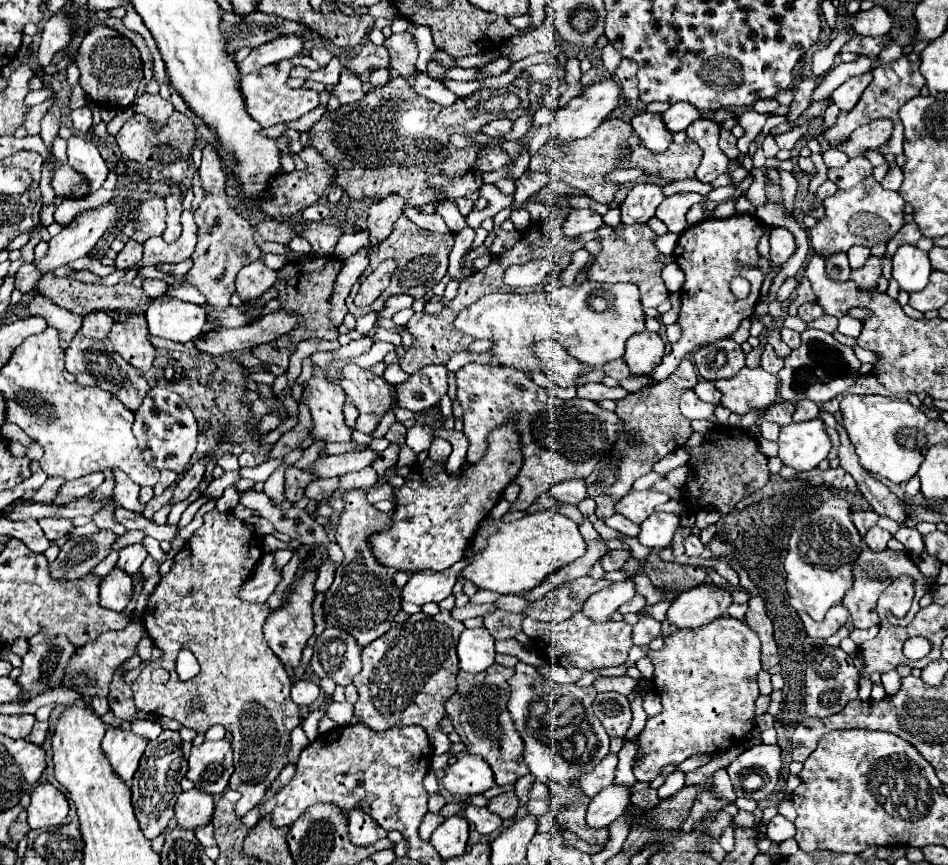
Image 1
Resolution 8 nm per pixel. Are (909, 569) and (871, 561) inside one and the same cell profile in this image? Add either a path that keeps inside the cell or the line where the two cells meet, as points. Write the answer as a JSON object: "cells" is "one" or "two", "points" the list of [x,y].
{"cells":"one","points":[[890,565]]}

